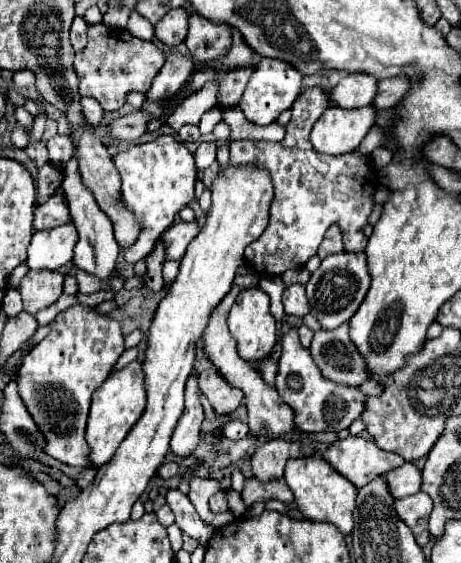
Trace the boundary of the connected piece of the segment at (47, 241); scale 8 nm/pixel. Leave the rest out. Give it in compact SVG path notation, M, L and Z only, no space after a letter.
M65 223L49 231L37 231L29 243L25 263L29 269L55 271L73 259L75 243L77 231L73 223Z

